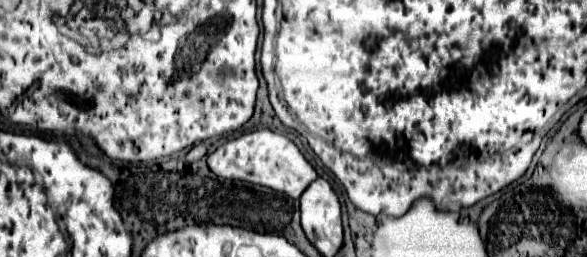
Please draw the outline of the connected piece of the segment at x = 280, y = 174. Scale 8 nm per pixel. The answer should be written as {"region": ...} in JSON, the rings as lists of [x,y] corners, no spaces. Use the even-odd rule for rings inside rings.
{"region":[[[262,128],[256,132],[242,134],[234,140],[228,140],[208,156],[208,166],[214,174],[228,180],[244,180],[252,184],[268,186],[276,192],[288,194],[290,198],[300,198],[302,190],[318,176],[316,170],[306,162],[298,146],[286,134]]]}

